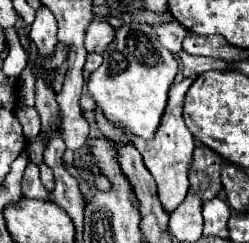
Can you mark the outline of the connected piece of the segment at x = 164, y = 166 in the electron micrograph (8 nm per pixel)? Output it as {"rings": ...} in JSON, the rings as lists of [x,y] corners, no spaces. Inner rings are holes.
{"rings":[[[183,79],[181,83],[175,83],[171,87],[167,109],[163,113],[161,125],[159,125],[153,141],[141,141],[139,137],[129,135],[135,143],[135,147],[139,149],[145,167],[149,169],[149,173],[153,175],[153,179],[157,183],[157,195],[159,195],[159,201],[167,213],[175,211],[179,207],[179,203],[183,203],[183,199],[189,191],[189,177],[187,175],[189,175],[189,163],[193,157],[195,141],[193,141],[191,131],[185,127],[185,121],[183,121],[183,99],[185,99],[185,93],[191,87],[191,83],[193,83],[193,79]]]}

